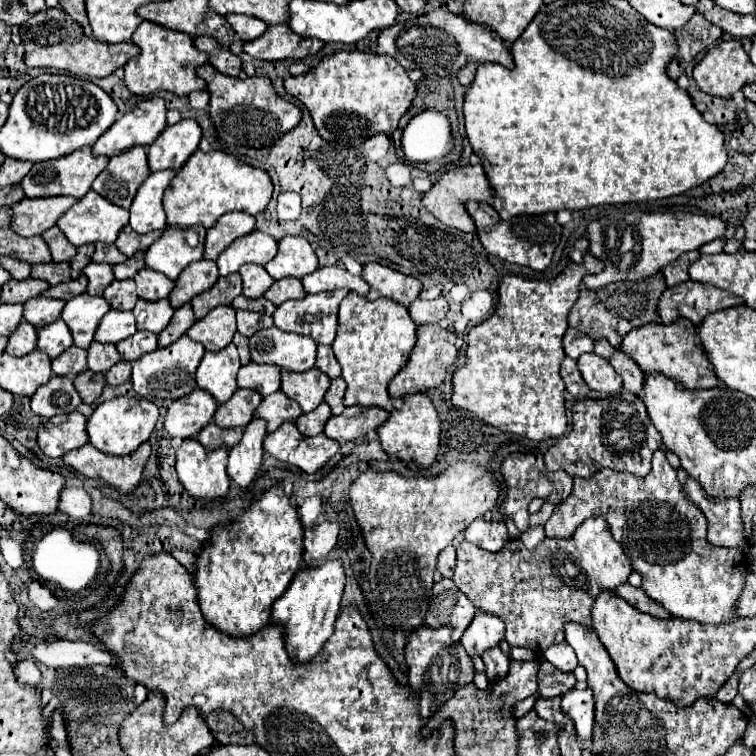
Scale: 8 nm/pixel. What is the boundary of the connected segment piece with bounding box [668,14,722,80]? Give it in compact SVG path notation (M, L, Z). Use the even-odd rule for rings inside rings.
M692 16L690 24L674 32L678 38L680 54L668 64L668 76L678 80L686 72L686 64L692 62L698 54L704 54L716 40L722 36L722 28L708 22L704 16Z

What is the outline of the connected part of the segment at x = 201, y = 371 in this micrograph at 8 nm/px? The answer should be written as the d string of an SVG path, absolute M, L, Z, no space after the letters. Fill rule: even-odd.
M228 344L220 352L206 352L196 372L198 388L206 390L208 394L214 396L216 402L224 404L238 390L236 386L238 368L240 360L234 344Z

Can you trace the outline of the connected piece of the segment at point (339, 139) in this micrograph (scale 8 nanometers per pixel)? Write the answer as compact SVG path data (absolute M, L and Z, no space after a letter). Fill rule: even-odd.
M358 50L336 52L322 58L308 74L290 76L284 88L308 108L324 140L346 148L360 146L374 134L390 136L416 98L416 84L394 58Z

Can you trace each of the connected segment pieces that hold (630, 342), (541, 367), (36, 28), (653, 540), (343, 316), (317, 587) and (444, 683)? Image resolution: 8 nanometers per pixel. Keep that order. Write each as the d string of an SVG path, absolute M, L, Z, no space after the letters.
M678 320L676 324L668 324L668 326L646 324L644 328L636 328L628 332L628 336L624 336L622 352L628 358L632 358L644 370L644 374L654 374L654 372L664 374L688 390L720 388L720 380L716 378L708 354L700 344L696 326L692 326L688 320Z
M570 264L562 274L552 280L526 280L512 274L502 278L498 288L500 298L496 312L470 330L466 364L454 372L452 404L456 408L476 414L480 420L502 432L512 432L534 442L564 436L566 412L560 364L566 354L562 348L562 338L568 328L568 312L578 300L580 282L584 274L588 274L584 264Z
M46 8L36 16L28 18L24 26L20 26L22 44L26 48L24 60L30 68L54 68L60 72L68 72L72 76L86 78L104 78L122 68L130 58L140 54L140 48L134 42L122 44L106 44L94 38L84 36L80 24L72 20L62 8Z
M658 450L658 452L654 454L654 458L652 458L652 472L650 472L648 476L644 476L644 478L632 476L632 474L628 474L628 472L614 472L614 470L600 470L600 472L592 474L590 478L580 478L580 476L576 476L576 478L574 478L572 494L570 494L562 504L558 504L558 506L554 508L550 520L546 522L546 530L544 530L544 532L546 532L546 536L552 536L552 538L572 538L572 534L576 532L576 528L580 526L582 520L586 520L586 518L590 518L590 516L598 516L598 514L608 522L608 526L610 526L610 530L612 530L612 536L616 538L616 542L622 544L624 552L626 552L628 558L632 560L634 570L642 576L642 590L646 592L646 596L652 598L654 602L658 602L664 610L668 610L670 616L680 618L680 620L696 620L698 624L716 624L716 626L718 626L718 624L732 624L732 622L736 622L736 620L740 618L740 616L736 614L736 610L738 610L738 598L742 596L744 578L746 578L746 572L750 570L750 562L748 562L748 558L742 554L740 548L722 548L722 546L714 546L714 544L708 542L708 538L706 538L706 534L708 534L708 520L704 518L702 510L684 494L682 484L678 482L676 470L668 464L668 460L666 460L666 456L664 456L662 450Z
M350 292L346 300L340 304L338 310L338 334L332 344L332 350L336 354L336 360L342 366L342 378L346 380L346 396L344 406L362 406L362 408L382 408L386 412L392 412L392 402L388 396L388 382L402 370L406 364L412 348L416 342L416 324L410 320L408 308L390 300L390 298L378 298L374 302Z
M328 560L318 568L302 568L294 576L288 592L284 592L284 596L280 596L280 600L276 600L276 604L272 606L272 624L280 624L284 628L282 632L286 650L298 664L308 664L332 636L334 622L340 614L344 580L346 578L340 560Z
M428 626L418 628L408 638L408 644L404 650L406 664L408 664L408 684L418 694L422 718L430 718L440 704L452 698L460 686L470 684L474 678L472 658L464 656L464 650L460 648L460 644L452 642L450 632L452 628L446 628L446 626L440 626L436 630Z

